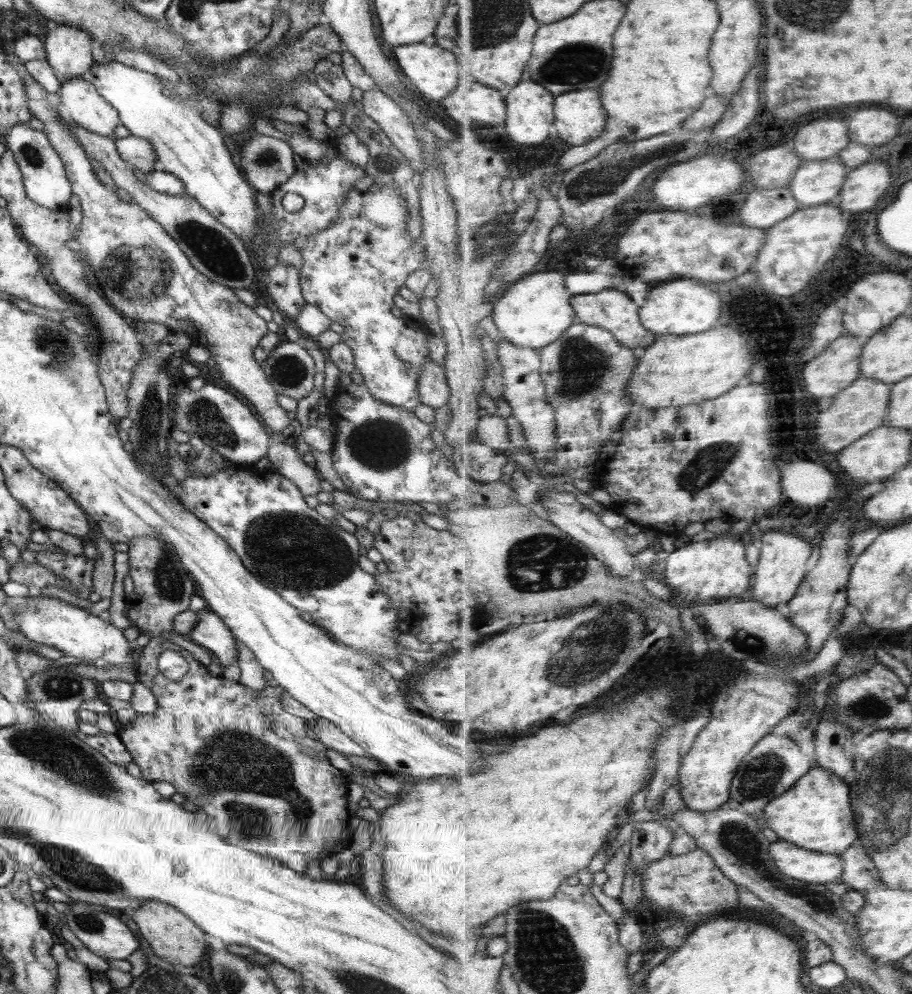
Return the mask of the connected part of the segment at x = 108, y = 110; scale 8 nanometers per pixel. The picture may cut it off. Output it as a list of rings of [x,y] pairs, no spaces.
[[[83,76],[66,79],[61,83],[59,95],[60,105],[70,115],[71,120],[88,132],[107,137],[114,135],[114,130],[121,125],[118,111]]]

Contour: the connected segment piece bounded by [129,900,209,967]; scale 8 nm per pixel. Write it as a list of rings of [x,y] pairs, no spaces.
[[[151,900],[144,901],[137,909],[129,910],[130,918],[136,922],[140,935],[163,960],[172,962],[178,960],[184,966],[193,966],[198,964],[204,956],[204,952],[209,948],[205,941],[205,933],[201,928],[193,923],[186,915],[183,915],[176,907],[169,904]]]

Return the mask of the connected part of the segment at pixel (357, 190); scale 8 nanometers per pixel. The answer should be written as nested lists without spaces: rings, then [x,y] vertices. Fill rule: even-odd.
[[[365,172],[365,176],[355,183],[347,194],[345,205],[339,210],[337,220],[328,228],[314,232],[300,250],[304,260],[299,273],[299,281],[304,300],[317,306],[332,322],[344,328],[341,336],[346,345],[350,345],[354,355],[354,365],[364,379],[364,387],[376,401],[403,408],[408,412],[420,403],[418,389],[419,372],[426,363],[430,363],[432,353],[427,348],[427,339],[431,334],[414,330],[406,324],[413,317],[404,313],[404,320],[392,313],[394,295],[404,285],[412,272],[420,269],[423,251],[407,233],[407,208],[401,196],[393,189],[375,182],[374,177]]]

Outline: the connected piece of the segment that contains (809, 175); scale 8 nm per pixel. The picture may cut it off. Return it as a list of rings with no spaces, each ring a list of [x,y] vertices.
[[[840,158],[803,161],[790,188],[801,208],[837,203],[844,194],[849,177],[847,165]]]

